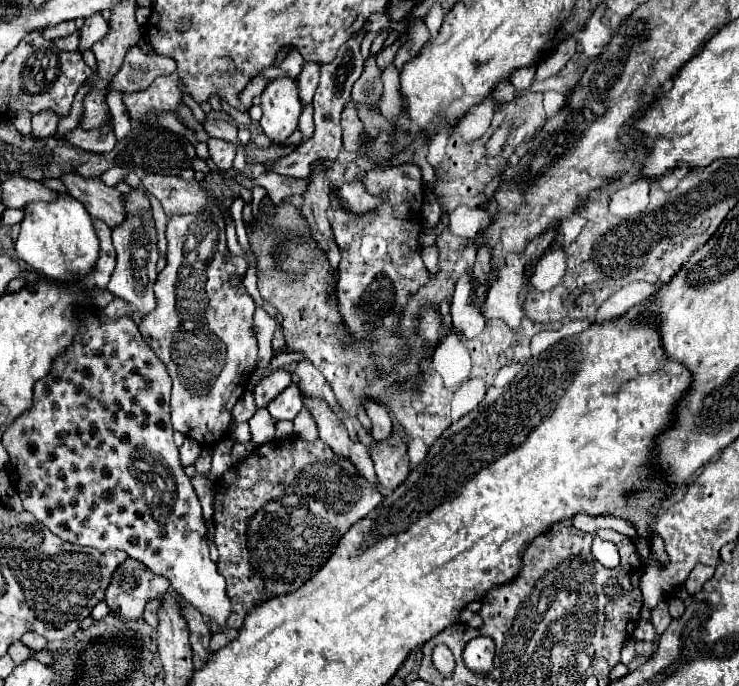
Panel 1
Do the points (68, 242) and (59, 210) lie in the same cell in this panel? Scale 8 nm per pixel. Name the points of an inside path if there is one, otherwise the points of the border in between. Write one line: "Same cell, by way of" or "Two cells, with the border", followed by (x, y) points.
Same cell, by way of (62, 227)

